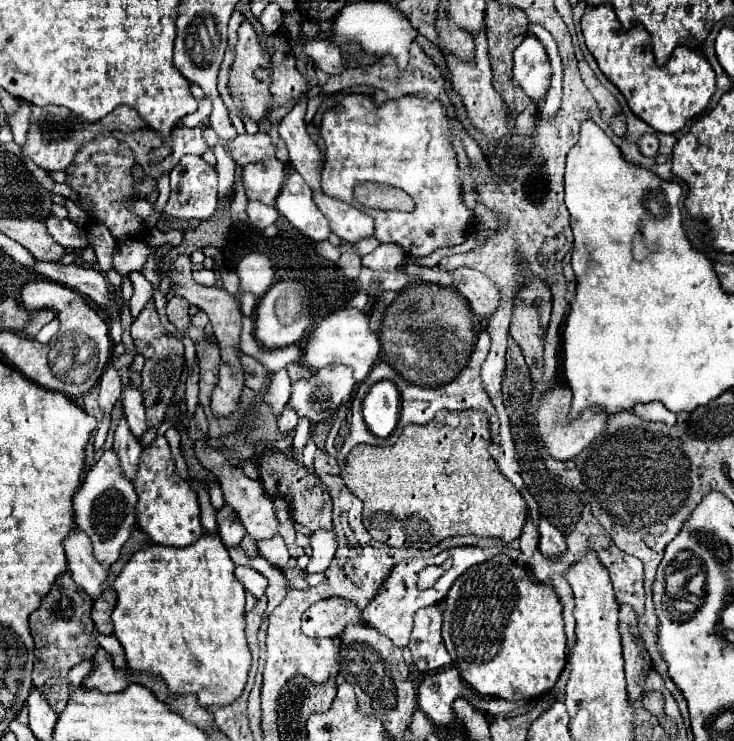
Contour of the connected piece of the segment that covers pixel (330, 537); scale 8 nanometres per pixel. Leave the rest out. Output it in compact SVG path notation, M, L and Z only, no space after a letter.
M317 529L311 533L311 561L307 565L309 573L325 573L325 569L331 565L335 551L337 551L337 537L333 531Z

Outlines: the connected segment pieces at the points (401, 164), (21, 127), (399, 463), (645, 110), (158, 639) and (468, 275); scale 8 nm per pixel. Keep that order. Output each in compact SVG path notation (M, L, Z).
M347 95L339 105L325 111L319 129L325 141L325 169L321 173L321 187L323 193L339 199L347 205L357 205L353 199L353 187L363 181L385 183L407 191L407 195L415 201L415 209L411 213L403 211L379 211L363 207L367 215L375 219L375 237L381 243L397 243L409 255L425 257L433 253L437 247L445 245L459 245L465 241L467 231L473 223L473 211L469 211L461 201L461 173L457 169L455 151L449 143L449 121L445 115L445 107L439 101L419 99L415 95L403 95L399 99L385 101L375 105L365 95Z
M23 105L13 117L7 119L7 123L15 135L15 143L25 145L27 143L27 129L29 129L29 109Z
M441 409L429 423L425 425L407 425L403 431L401 431L401 437L397 439L395 445L391 447L373 447L373 445L357 445L351 449L351 453L347 455L347 461L345 461L345 469L341 471L341 477L345 481L345 485L363 501L363 525L365 529L369 531L369 535L375 539L375 541L381 541L381 543L387 543L389 547L415 547L415 549L431 549L435 547L437 543L441 543L443 539L447 537L453 537L453 535L467 535L467 533L473 533L473 535L481 535L481 537L499 537L503 539L505 543L511 543L513 539L517 539L521 535L521 529L525 525L525 517L527 517L527 503L525 499L519 495L519 491L515 489L515 485L497 469L495 461L491 459L487 447L491 443L491 433L489 433L489 423L487 423L487 417L483 413L477 413L477 411L445 411Z
M611 5L589 7L581 19L583 29L585 45L593 53L599 69L623 93L631 111L655 131L675 133L707 109L715 93L715 71L705 55L693 53L699 49L679 45L664 67L657 67L647 31L639 25L625 31Z
M203 531L195 543L183 549L149 545L133 553L113 583L117 593L117 605L113 609L115 637L125 649L127 667L161 675L171 693L195 693L203 707L233 703L233 699L241 695L251 667L243 621L245 589L233 571L235 563L227 547L221 543L221 537L211 531Z
M459 267L449 273L453 275L455 287L469 301L471 309L477 315L489 317L495 311L495 307L499 303L499 291L489 277L481 275L475 269L469 269L469 267Z

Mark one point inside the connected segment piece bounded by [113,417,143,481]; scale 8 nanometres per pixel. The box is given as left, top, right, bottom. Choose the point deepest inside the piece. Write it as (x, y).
(128, 448)

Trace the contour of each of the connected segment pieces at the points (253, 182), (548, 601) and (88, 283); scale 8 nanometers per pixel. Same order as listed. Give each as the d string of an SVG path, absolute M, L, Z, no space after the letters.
M267 159L265 163L243 167L243 183L249 201L275 205L283 181L285 181L285 165L279 159Z
M499 553L493 559L469 567L449 589L443 609L443 641L445 647L461 671L461 677L479 693L499 697L507 701L533 699L549 693L559 673L567 663L567 637L561 617L563 605L549 583L533 581L523 567L515 567L515 561Z
M35 263L35 271L49 277L51 281L57 281L61 285L67 285L81 295L95 301L99 307L107 307L109 303L115 303L109 299L109 287L101 271L95 271L91 267L79 267L79 265L61 265L61 263Z

